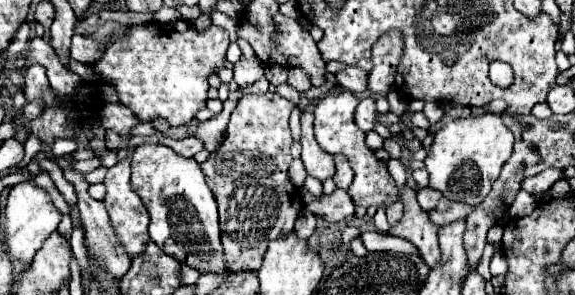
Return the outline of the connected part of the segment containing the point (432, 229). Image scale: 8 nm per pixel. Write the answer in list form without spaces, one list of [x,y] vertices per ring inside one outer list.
[[[409,186],[403,188],[403,204],[405,204],[403,220],[397,226],[393,226],[387,234],[391,234],[391,236],[403,234],[405,240],[409,240],[417,246],[417,250],[427,266],[437,266],[441,260],[441,250],[439,250],[439,242],[437,242],[439,228],[435,224],[431,224],[427,214],[417,206],[415,190]]]

